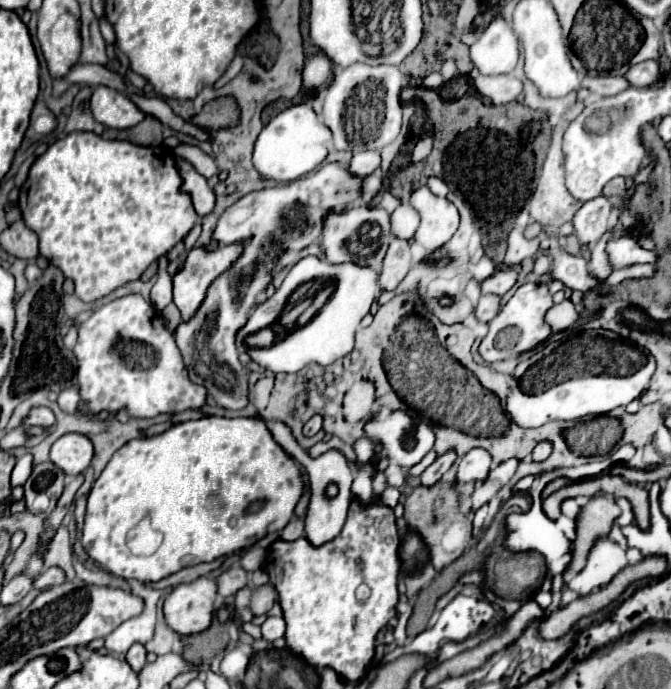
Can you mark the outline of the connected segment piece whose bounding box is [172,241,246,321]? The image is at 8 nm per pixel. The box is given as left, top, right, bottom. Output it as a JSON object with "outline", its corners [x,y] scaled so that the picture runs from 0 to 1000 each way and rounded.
{"outline":[[[352,350],[349,356],[325,356],[316,364],[310,364],[307,356],[295,356],[280,364],[271,390],[265,390],[256,402],[256,437],[271,454],[271,466],[283,466],[283,460],[289,460],[289,454],[301,446],[301,437],[307,434],[316,408],[322,408],[322,402],[328,402],[337,390],[343,390],[343,385],[349,385],[349,379],[355,379],[355,373],[361,373],[364,358],[367,350]]]}

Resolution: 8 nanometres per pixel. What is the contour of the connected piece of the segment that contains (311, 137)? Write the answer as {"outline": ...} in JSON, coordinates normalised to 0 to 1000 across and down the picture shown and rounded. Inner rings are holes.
{"outline":[[[462,149],[438,152],[411,167],[385,196],[379,208],[376,237],[379,242],[402,263],[417,263],[420,267],[438,263],[462,248],[468,248],[489,225],[489,210],[495,205],[492,187],[474,173]]]}

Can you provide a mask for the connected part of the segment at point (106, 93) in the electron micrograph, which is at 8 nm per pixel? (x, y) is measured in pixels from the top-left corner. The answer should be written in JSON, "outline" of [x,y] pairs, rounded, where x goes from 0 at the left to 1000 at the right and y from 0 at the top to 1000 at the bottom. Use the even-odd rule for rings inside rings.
{"outline":[[[146,123],[134,144],[137,167],[158,184],[191,187],[218,173],[218,167],[179,132]]]}

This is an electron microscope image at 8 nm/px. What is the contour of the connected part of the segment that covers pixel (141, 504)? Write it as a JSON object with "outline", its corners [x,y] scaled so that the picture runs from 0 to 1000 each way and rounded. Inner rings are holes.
{"outline":[[[313,602],[313,605],[301,605],[301,608],[286,608],[286,611],[274,611],[274,614],[265,614],[265,617],[256,617],[253,623],[247,623],[244,628],[238,631],[230,631],[230,634],[203,634],[197,640],[191,640],[185,649],[179,649],[167,666],[161,669],[161,675],[155,678],[155,684],[149,687],[149,692],[140,698],[137,710],[134,710],[134,718],[131,718],[131,739],[128,739],[128,753],[125,753],[125,765],[122,765],[122,794],[125,800],[143,814],[149,817],[155,826],[161,826],[164,832],[176,835],[176,837],[185,837],[185,840],[206,840],[206,843],[241,843],[247,840],[250,835],[274,826],[274,823],[286,823],[286,820],[295,820],[295,817],[313,817],[319,811],[328,811],[334,806],[343,806],[355,797],[364,797],[364,794],[376,794],[382,785],[387,785],[402,768],[411,768],[411,771],[420,771],[429,756],[438,750],[438,739],[447,727],[447,721],[453,718],[453,713],[459,713],[459,692],[453,689],[447,672],[429,660],[402,631],[396,614],[390,608],[382,608],[382,605],[349,605],[349,608],[340,608],[340,605],[322,605],[322,602]],[[393,724],[396,733],[385,742],[385,745],[370,745],[370,733],[379,730],[379,727],[387,727]],[[224,747],[227,759],[230,759],[230,768],[241,771],[244,776],[244,785],[238,791],[238,797],[224,806],[224,808],[209,808],[209,806],[197,806],[188,794],[188,776],[191,771],[212,753]]]}

